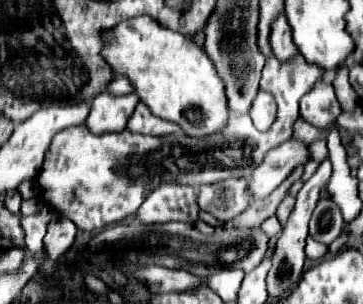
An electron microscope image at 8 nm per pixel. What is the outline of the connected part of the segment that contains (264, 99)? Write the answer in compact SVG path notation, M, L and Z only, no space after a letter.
M264 90L258 92L258 96L254 98L252 108L250 108L250 118L258 130L262 130L262 132L268 130L268 126L276 118L276 106L274 106L272 94L266 94Z

